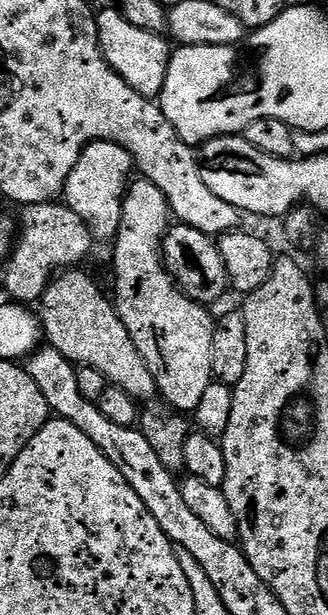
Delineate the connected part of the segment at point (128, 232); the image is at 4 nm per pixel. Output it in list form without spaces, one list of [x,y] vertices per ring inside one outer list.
[[[136,178],[127,185],[126,195],[121,206],[120,231],[114,239],[116,249],[112,252],[112,276],[116,279],[116,296],[114,307],[122,318],[130,338],[134,338],[134,346],[138,346],[138,354],[146,362],[150,374],[154,374],[157,393],[164,396],[163,403],[167,407],[181,413],[195,413],[198,401],[206,386],[214,381],[210,370],[210,345],[214,339],[214,316],[209,309],[198,301],[192,300],[176,286],[176,281],[169,274],[162,259],[164,235],[170,227],[170,209],[162,190],[149,180]]]

